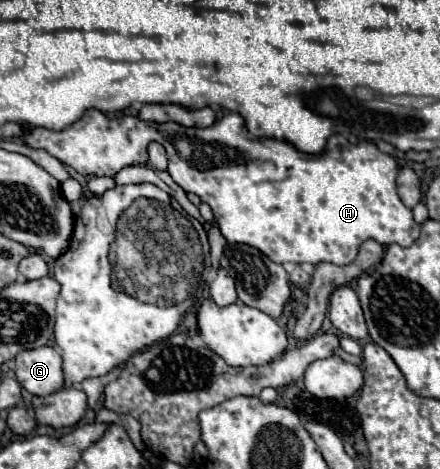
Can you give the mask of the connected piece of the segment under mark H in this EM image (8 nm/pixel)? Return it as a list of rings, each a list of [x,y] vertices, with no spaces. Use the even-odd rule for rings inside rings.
[[[89,109],[79,121],[75,121],[71,127],[63,129],[63,131],[49,131],[49,129],[31,129],[25,133],[23,141],[33,147],[33,149],[45,149],[49,155],[57,157],[61,163],[73,167],[77,173],[81,175],[97,175],[97,177],[115,177],[121,169],[125,167],[131,167],[131,165],[139,165],[139,145],[141,145],[141,139],[143,141],[159,141],[165,149],[167,149],[167,157],[169,157],[169,175],[173,177],[173,181],[177,185],[181,185],[185,191],[189,193],[195,193],[201,197],[203,203],[207,203],[213,211],[213,217],[215,221],[219,223],[219,229],[221,229],[221,235],[229,241],[229,243],[245,243],[245,245],[251,245],[255,249],[259,249],[261,253],[265,253],[271,261],[275,263],[323,263],[323,261],[329,261],[329,263],[335,263],[335,265],[349,265],[355,261],[357,253],[359,253],[359,247],[363,241],[367,239],[375,239],[377,243],[381,245],[391,245],[391,243],[397,243],[401,247],[409,247],[411,243],[415,243],[415,239],[419,237],[419,225],[415,223],[413,219],[413,213],[409,207],[405,207],[397,195],[397,187],[395,187],[395,177],[399,173],[399,167],[395,163],[395,159],[391,155],[385,155],[377,149],[375,143],[371,141],[361,141],[359,145],[353,145],[349,143],[343,135],[335,133],[329,137],[327,141],[327,147],[323,153],[319,155],[309,155],[309,153],[303,153],[299,149],[295,149],[295,145],[287,143],[287,141],[277,141],[277,139],[259,139],[259,137],[253,137],[247,129],[245,129],[245,121],[241,115],[237,113],[229,113],[225,115],[221,121],[217,121],[215,125],[211,127],[205,127],[205,129],[197,129],[197,127],[183,127],[183,125],[177,125],[177,123],[147,123],[147,121],[141,121],[133,115],[121,115],[121,117],[107,117],[105,113],[101,111],[95,111],[95,109]]]

